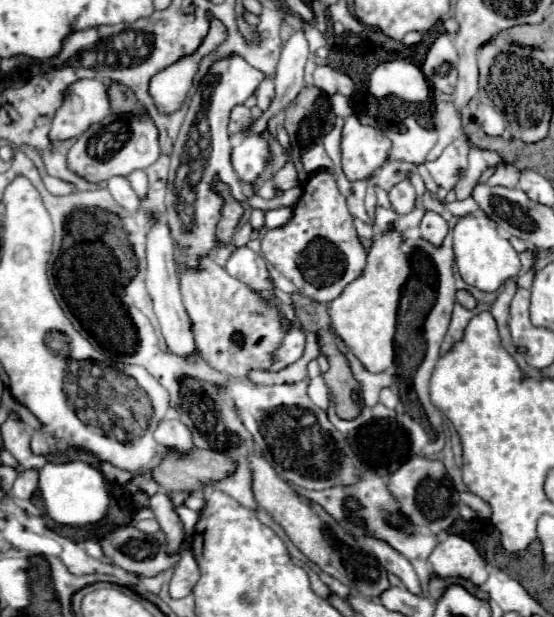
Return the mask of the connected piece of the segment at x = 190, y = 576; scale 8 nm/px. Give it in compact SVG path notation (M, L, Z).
M184 551L178 561L178 567L174 571L174 577L170 581L170 597L182 599L182 597L190 595L192 587L196 585L198 579L200 579L200 571L196 565L196 559L190 551Z

